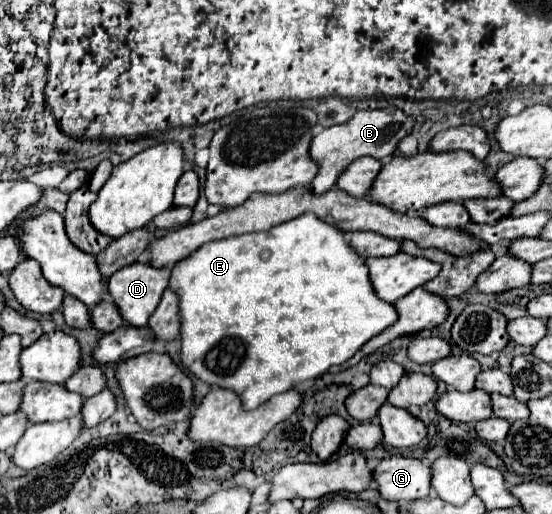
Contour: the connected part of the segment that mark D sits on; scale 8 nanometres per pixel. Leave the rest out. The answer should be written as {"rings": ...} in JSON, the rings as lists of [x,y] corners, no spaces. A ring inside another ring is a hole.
{"rings":[[[135,262],[127,268],[117,270],[109,278],[109,294],[113,296],[115,304],[119,306],[121,316],[131,324],[131,326],[147,326],[147,318],[155,312],[163,290],[167,288],[167,282],[171,278],[171,268],[155,268],[149,262]]]}

